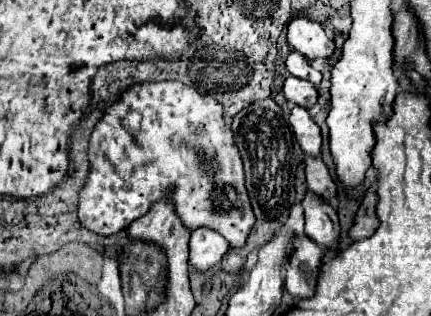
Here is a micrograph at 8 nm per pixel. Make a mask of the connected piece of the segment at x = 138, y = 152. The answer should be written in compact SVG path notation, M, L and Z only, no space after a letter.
M143 82L143 84L133 84L129 86L119 98L117 102L113 102L111 106L107 106L99 118L99 122L95 124L91 136L89 136L89 148L87 148L87 156L89 156L89 174L85 178L85 184L83 188L79 190L79 206L77 206L77 216L79 216L79 222L81 226L85 226L87 230L95 232L95 234L101 234L101 236L111 236L111 234L117 234L121 230L125 230L133 220L141 218L145 212L151 210L151 206L159 200L165 200L169 198L173 202L173 208L175 208L175 214L179 216L181 224L189 230L189 232L195 232L197 228L209 228L209 230L215 230L219 232L231 248L243 248L245 246L245 240L255 224L255 214L253 214L253 208L251 208L251 200L249 200L249 194L247 194L247 188L245 188L245 176L243 176L243 164L241 164L241 154L235 146L235 140L233 140L233 132L229 128L229 124L223 120L223 106L213 100L211 96L203 96L199 94L195 88L191 86L185 86L181 82Z

